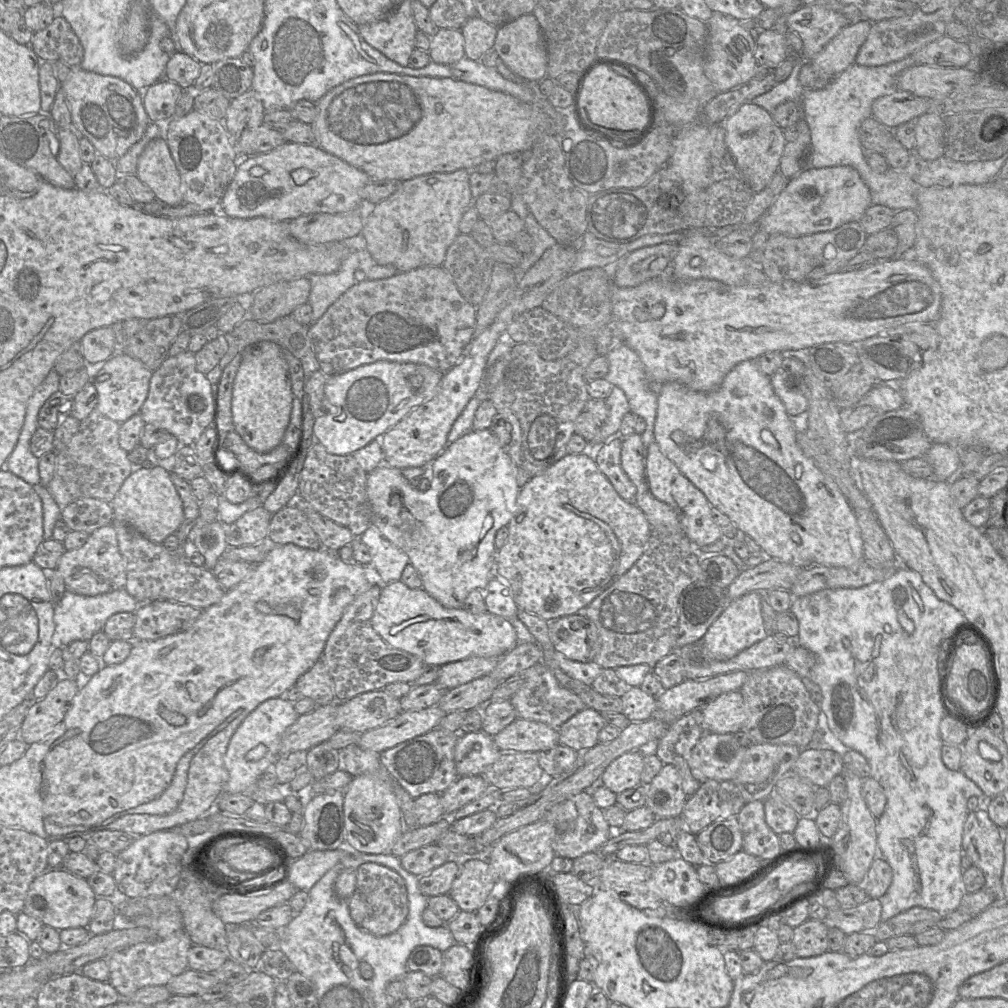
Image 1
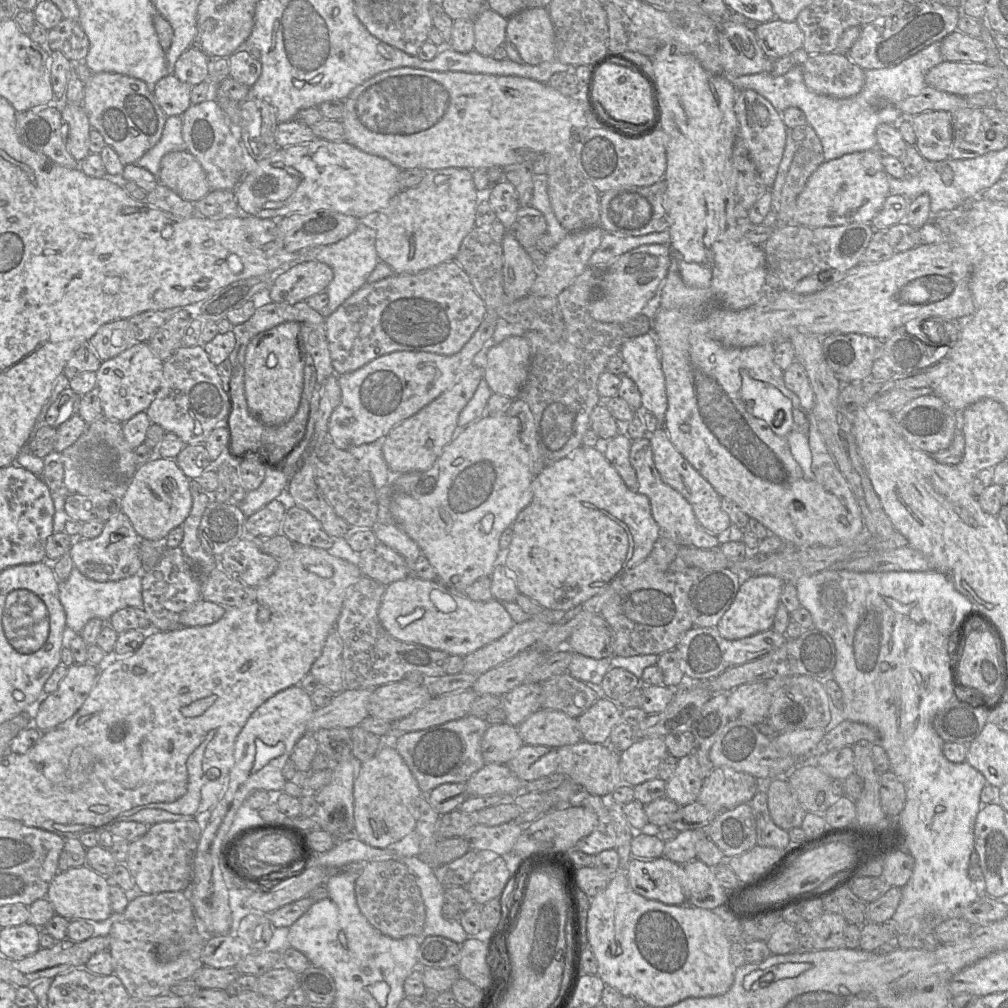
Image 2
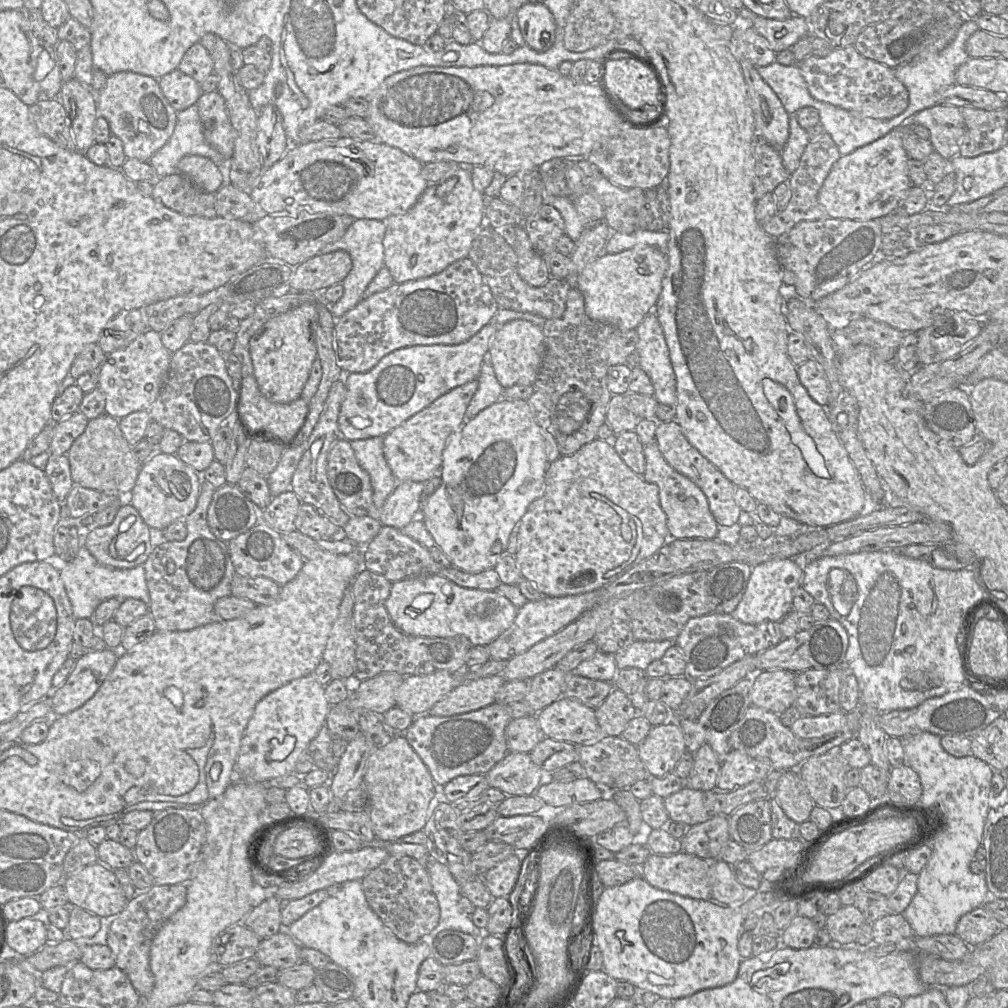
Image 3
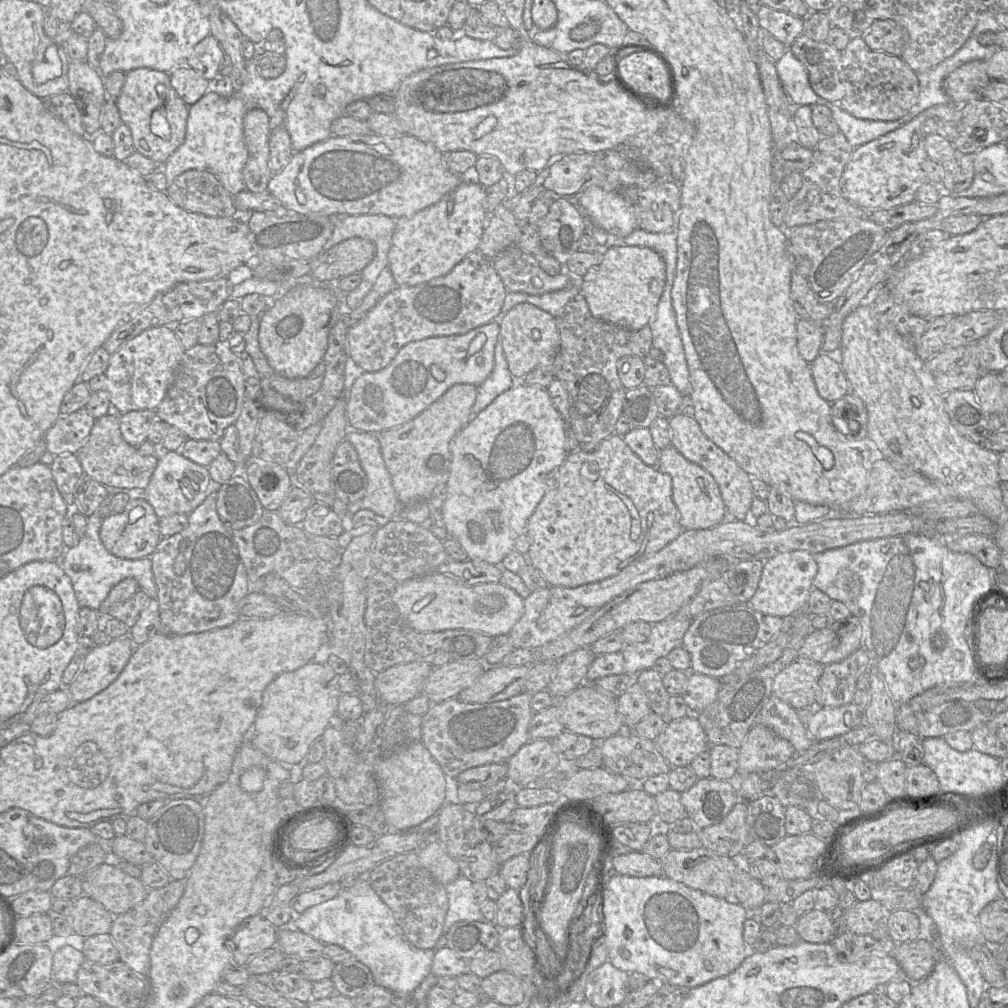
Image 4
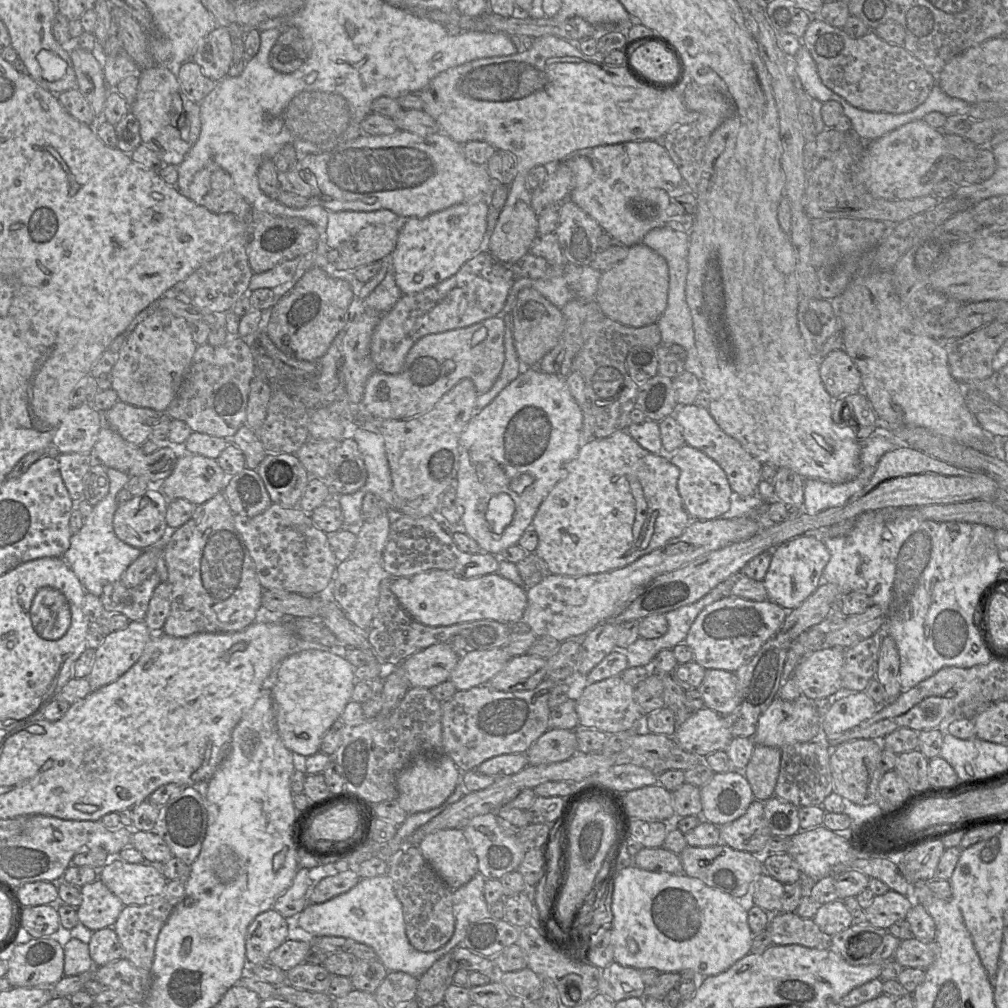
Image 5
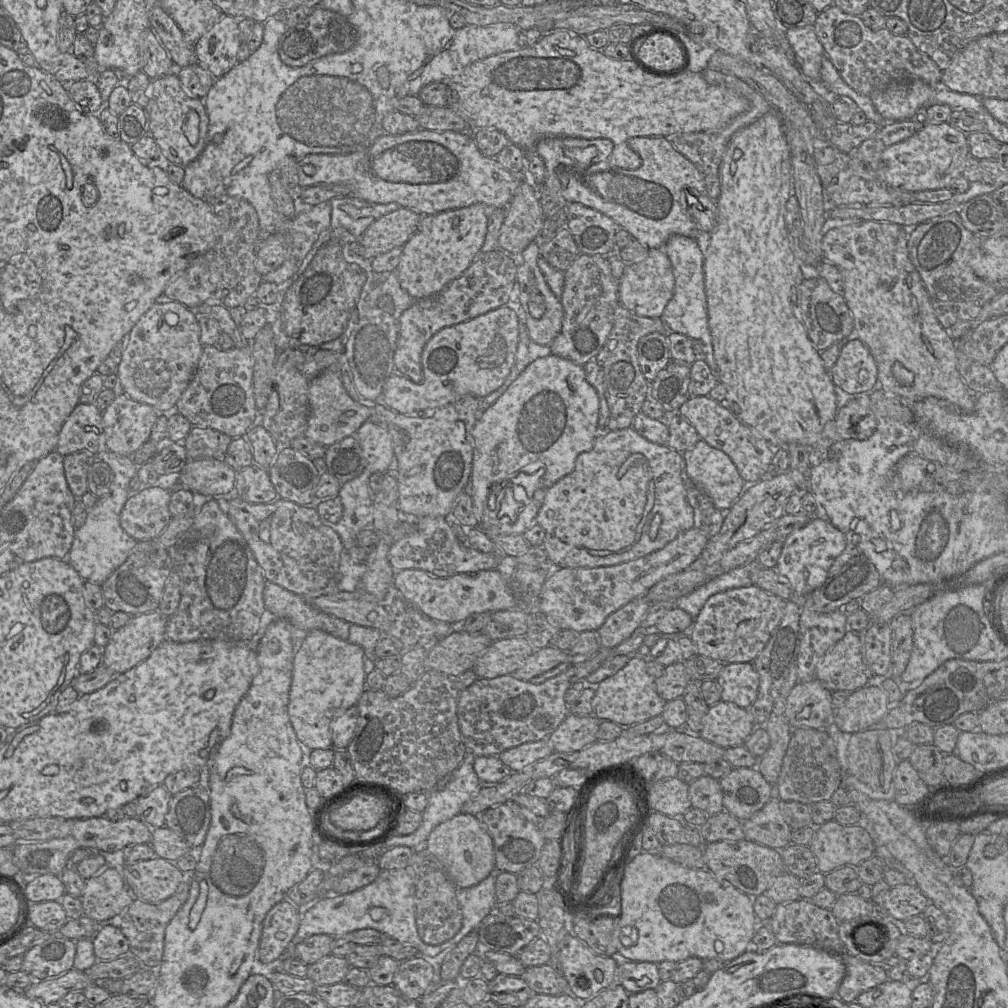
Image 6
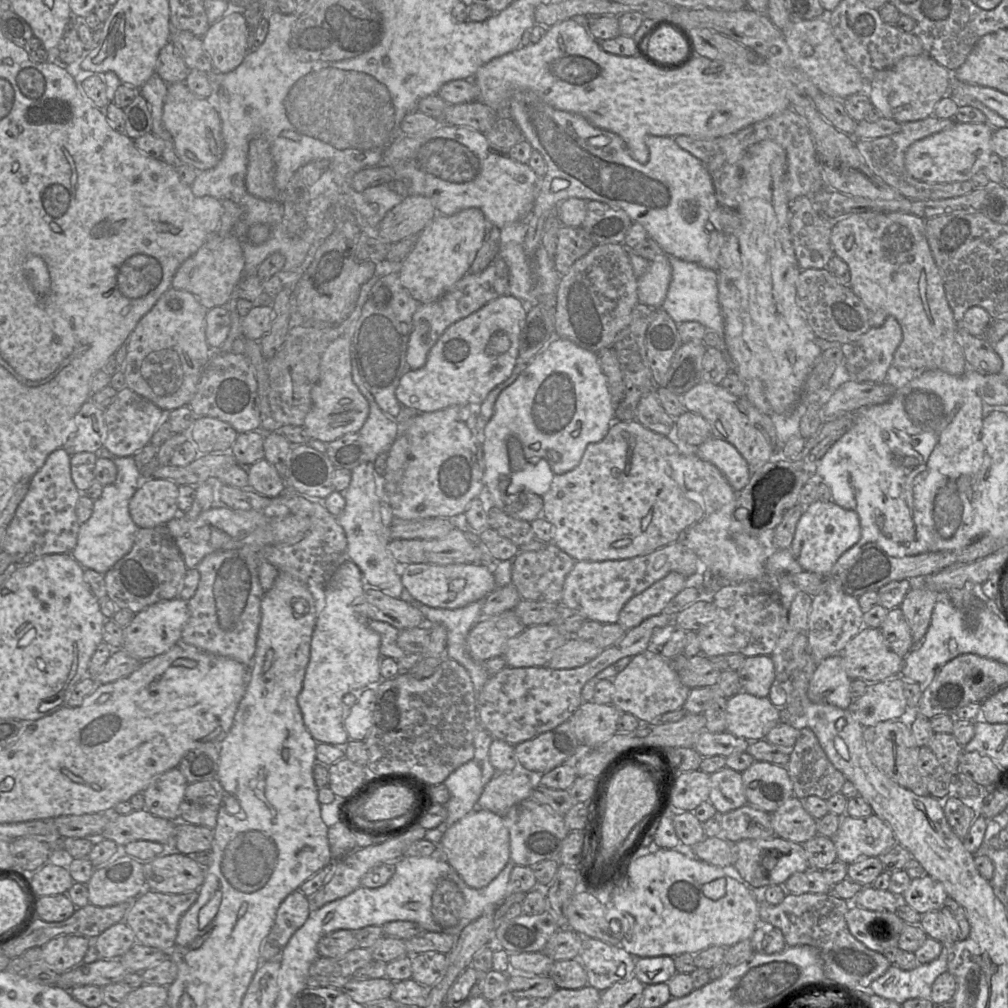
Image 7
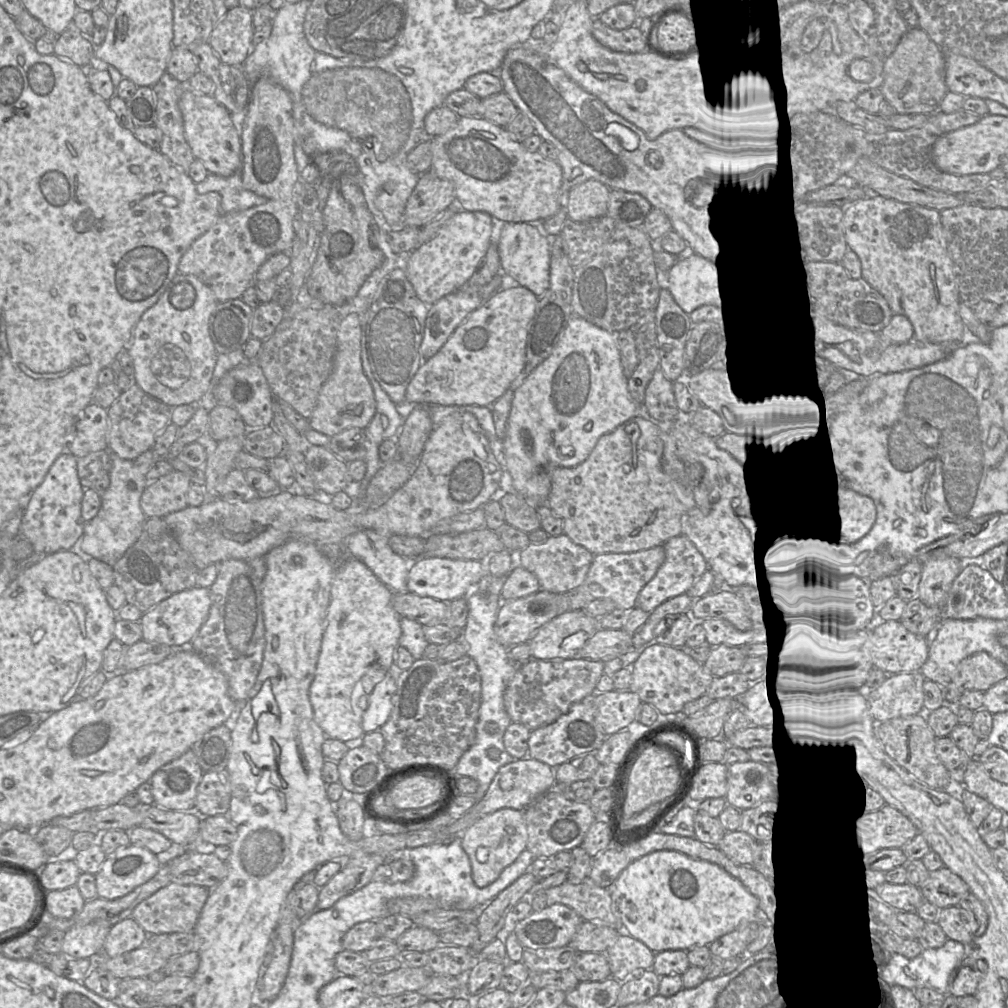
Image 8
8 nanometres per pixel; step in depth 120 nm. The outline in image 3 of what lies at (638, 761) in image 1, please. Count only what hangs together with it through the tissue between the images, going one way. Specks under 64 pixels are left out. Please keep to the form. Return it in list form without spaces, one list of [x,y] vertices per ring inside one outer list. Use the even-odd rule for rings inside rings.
[[[677,722],[652,726],[647,736],[637,744],[638,754],[650,776],[660,777],[671,772],[687,752],[684,734]]]

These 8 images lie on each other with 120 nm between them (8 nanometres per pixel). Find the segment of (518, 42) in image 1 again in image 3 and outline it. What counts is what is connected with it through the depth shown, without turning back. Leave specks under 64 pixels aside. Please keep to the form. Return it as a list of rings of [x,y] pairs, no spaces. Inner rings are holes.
[[[543,1],[529,2],[516,12],[525,44],[536,52],[549,50],[555,41],[556,22]]]

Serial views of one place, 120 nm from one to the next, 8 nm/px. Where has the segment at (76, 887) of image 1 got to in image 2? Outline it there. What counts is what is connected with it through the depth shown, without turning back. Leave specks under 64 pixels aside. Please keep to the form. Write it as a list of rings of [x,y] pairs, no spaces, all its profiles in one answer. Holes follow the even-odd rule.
[[[80,866],[59,871],[49,886],[46,898],[52,904],[55,914],[67,920],[85,919],[98,922],[113,914],[109,889],[106,877],[87,866]]]

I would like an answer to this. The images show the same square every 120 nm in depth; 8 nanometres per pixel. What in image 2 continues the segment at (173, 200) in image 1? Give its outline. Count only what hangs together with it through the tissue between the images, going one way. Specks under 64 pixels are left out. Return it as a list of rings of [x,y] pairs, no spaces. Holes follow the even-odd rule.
[[[186,150],[172,151],[163,156],[158,180],[191,202],[202,199],[211,191],[201,164]]]

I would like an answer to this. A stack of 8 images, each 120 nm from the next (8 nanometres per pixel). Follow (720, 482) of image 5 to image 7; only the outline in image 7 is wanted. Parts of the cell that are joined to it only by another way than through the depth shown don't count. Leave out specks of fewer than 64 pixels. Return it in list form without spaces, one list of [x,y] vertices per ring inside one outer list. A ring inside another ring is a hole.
[[[709,438],[696,447],[696,455],[715,465],[736,492],[742,490],[750,479],[751,467],[739,451],[724,440]]]

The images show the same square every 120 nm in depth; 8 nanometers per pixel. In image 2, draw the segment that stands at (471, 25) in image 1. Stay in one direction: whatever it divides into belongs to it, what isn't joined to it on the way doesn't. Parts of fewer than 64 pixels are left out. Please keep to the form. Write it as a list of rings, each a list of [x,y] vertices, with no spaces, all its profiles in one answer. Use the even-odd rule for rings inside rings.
[[[484,7],[473,22],[475,35],[474,50],[476,52],[483,56],[491,56],[500,45],[504,45],[506,40],[506,28],[508,24],[507,18],[501,16],[488,7]]]

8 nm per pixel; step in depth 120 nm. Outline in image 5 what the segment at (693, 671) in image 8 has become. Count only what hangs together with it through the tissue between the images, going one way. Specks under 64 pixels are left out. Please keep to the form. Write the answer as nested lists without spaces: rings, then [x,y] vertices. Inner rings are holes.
[[[620,675],[587,685],[575,700],[578,726],[596,729],[607,734],[623,732],[634,727],[646,716],[635,701],[634,687],[625,683]]]

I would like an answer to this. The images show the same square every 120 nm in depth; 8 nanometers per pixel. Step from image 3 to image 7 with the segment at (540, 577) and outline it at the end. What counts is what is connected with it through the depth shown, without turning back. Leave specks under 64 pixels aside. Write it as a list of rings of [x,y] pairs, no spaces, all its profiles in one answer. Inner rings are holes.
[[[635,419],[614,421],[602,441],[587,446],[577,467],[554,475],[543,496],[541,516],[553,525],[551,542],[576,561],[604,561],[645,555],[680,540],[697,520],[694,503],[685,500],[673,479],[683,474],[686,456],[690,455],[679,452],[669,437],[649,430]]]

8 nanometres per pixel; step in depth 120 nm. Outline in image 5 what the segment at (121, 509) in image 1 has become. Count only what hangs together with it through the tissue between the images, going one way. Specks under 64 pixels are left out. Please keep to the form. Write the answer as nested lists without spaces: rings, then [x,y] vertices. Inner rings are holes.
[[[184,453],[178,456],[171,475],[163,480],[160,492],[169,502],[185,499],[200,505],[222,492],[227,479],[217,459]]]

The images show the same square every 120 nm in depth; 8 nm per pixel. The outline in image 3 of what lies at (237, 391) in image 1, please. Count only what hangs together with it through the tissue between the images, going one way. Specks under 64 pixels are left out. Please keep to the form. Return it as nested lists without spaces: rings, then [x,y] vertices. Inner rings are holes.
[[[306,302],[266,322],[250,339],[254,377],[261,393],[271,402],[286,404],[301,396],[314,361],[318,358],[313,339],[317,306]]]

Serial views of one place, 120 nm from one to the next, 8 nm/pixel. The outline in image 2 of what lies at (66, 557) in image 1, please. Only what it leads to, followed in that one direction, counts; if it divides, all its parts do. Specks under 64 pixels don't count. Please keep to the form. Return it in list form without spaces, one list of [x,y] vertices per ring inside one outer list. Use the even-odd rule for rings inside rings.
[[[120,510],[105,522],[101,534],[92,539],[75,538],[69,554],[73,566],[86,578],[98,582],[117,581],[141,573],[141,538],[129,518]]]

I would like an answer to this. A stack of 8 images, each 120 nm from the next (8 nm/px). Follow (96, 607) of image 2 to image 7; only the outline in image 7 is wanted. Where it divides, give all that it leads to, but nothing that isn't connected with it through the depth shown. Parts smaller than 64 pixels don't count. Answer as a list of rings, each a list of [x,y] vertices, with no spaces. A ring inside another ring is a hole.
[[[102,447],[95,452],[97,459],[111,460],[117,467],[115,482],[103,488],[101,496],[94,501],[91,517],[80,525],[77,543],[72,557],[84,568],[105,574],[132,549],[139,527],[133,522],[129,512],[129,502],[144,480],[135,464],[133,456],[117,457]]]

